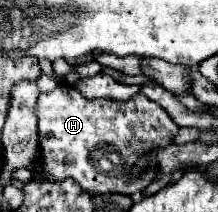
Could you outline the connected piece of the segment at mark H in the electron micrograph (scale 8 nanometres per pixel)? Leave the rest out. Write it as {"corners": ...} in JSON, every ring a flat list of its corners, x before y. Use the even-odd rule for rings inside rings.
{"corners":[[58,84,52,92,40,94,36,114,42,146,40,162,46,170,44,178,74,178,92,194,134,194,144,190,152,180,156,180,158,170,156,166,148,166,138,176,138,182,130,182,134,164,138,158,146,158,154,154,154,150,168,146,170,138,178,134,178,124,166,114,166,110,144,94,136,94,128,102,106,98,88,100,78,92,78,88]]}

